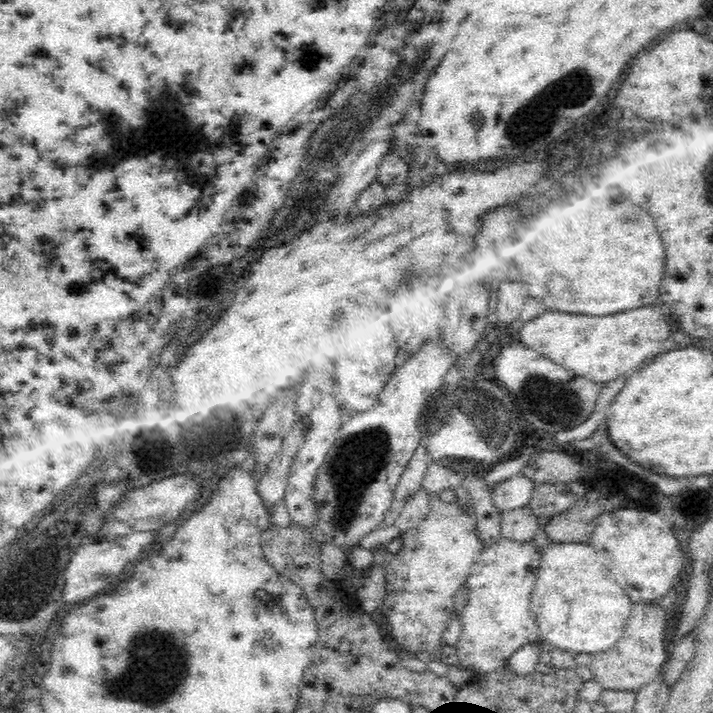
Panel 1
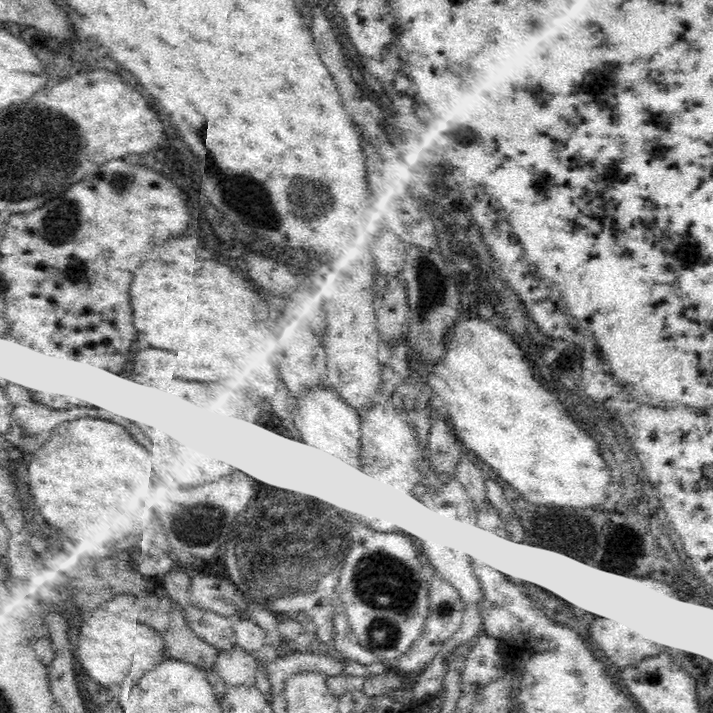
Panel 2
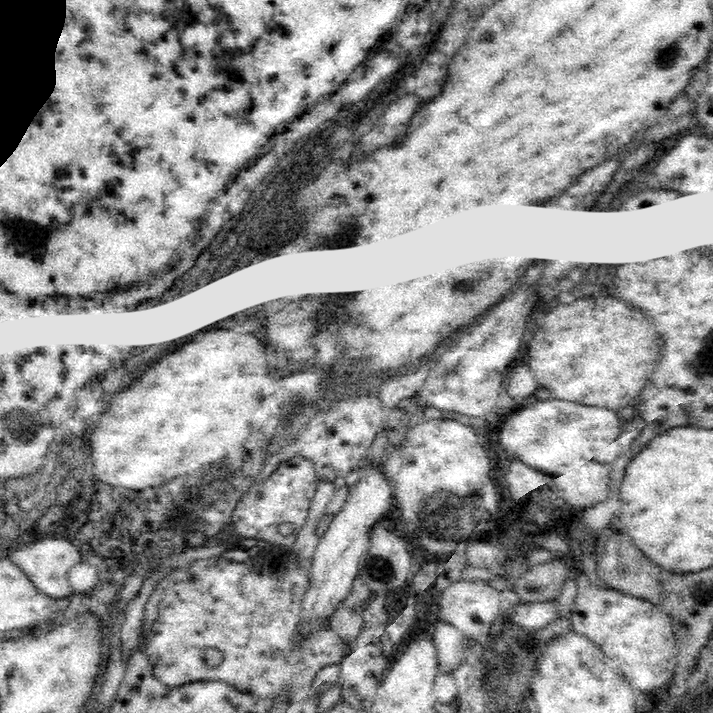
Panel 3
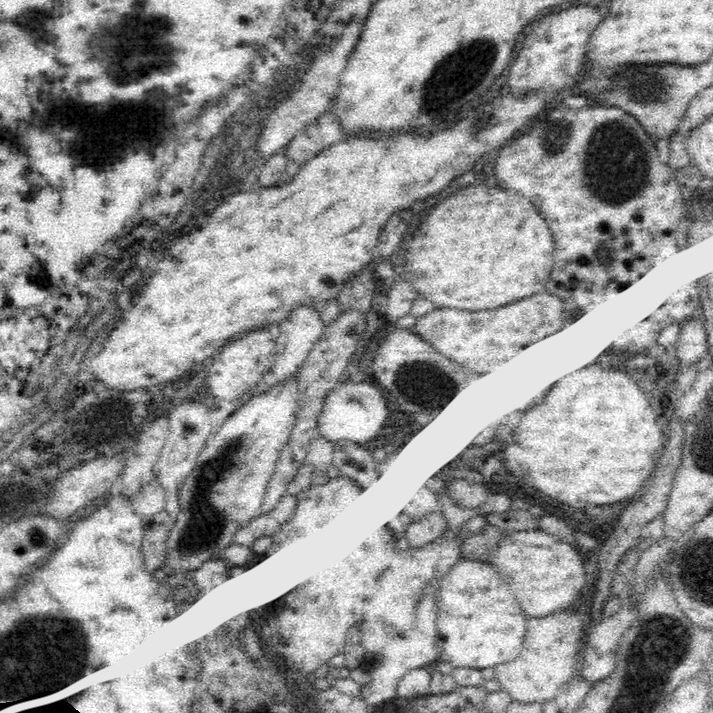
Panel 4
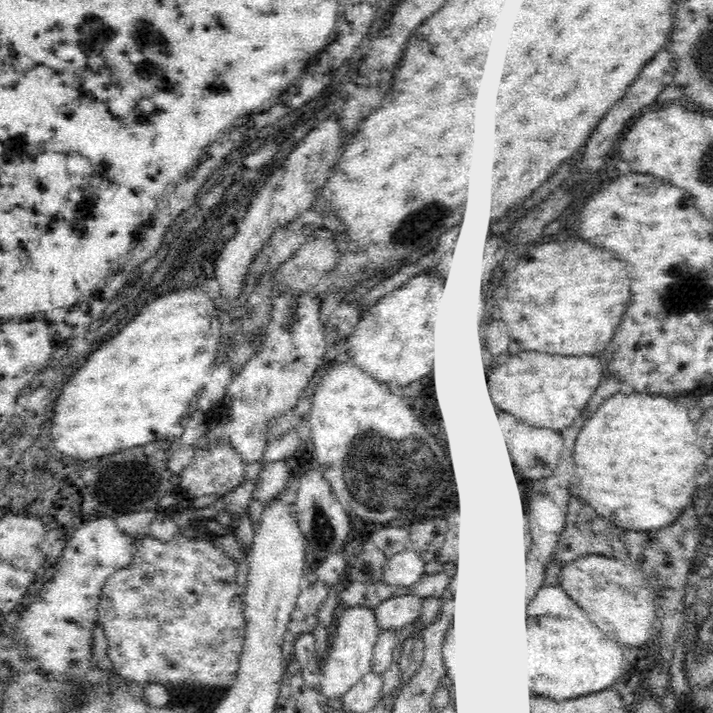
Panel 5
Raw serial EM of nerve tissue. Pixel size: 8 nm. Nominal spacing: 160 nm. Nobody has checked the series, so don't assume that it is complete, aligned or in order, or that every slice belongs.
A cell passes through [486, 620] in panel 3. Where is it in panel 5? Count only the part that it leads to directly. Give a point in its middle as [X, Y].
[403, 571]

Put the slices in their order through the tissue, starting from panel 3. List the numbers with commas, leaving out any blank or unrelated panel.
3, 5, 2, 1, 4

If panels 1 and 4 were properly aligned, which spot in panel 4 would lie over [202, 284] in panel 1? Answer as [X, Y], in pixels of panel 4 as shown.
[100, 270]

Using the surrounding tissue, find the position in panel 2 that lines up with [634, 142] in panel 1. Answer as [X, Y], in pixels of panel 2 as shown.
[147, 173]

